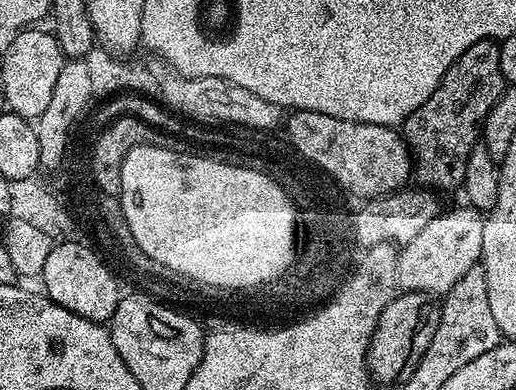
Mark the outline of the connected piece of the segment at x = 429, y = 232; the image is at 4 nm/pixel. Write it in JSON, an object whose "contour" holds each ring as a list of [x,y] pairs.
{"contour":[[[462,204],[456,210],[444,209],[409,244],[398,251],[398,289],[403,292],[421,292],[432,296],[442,296],[469,272],[469,268],[480,265],[481,236],[484,215],[470,204]]]}

